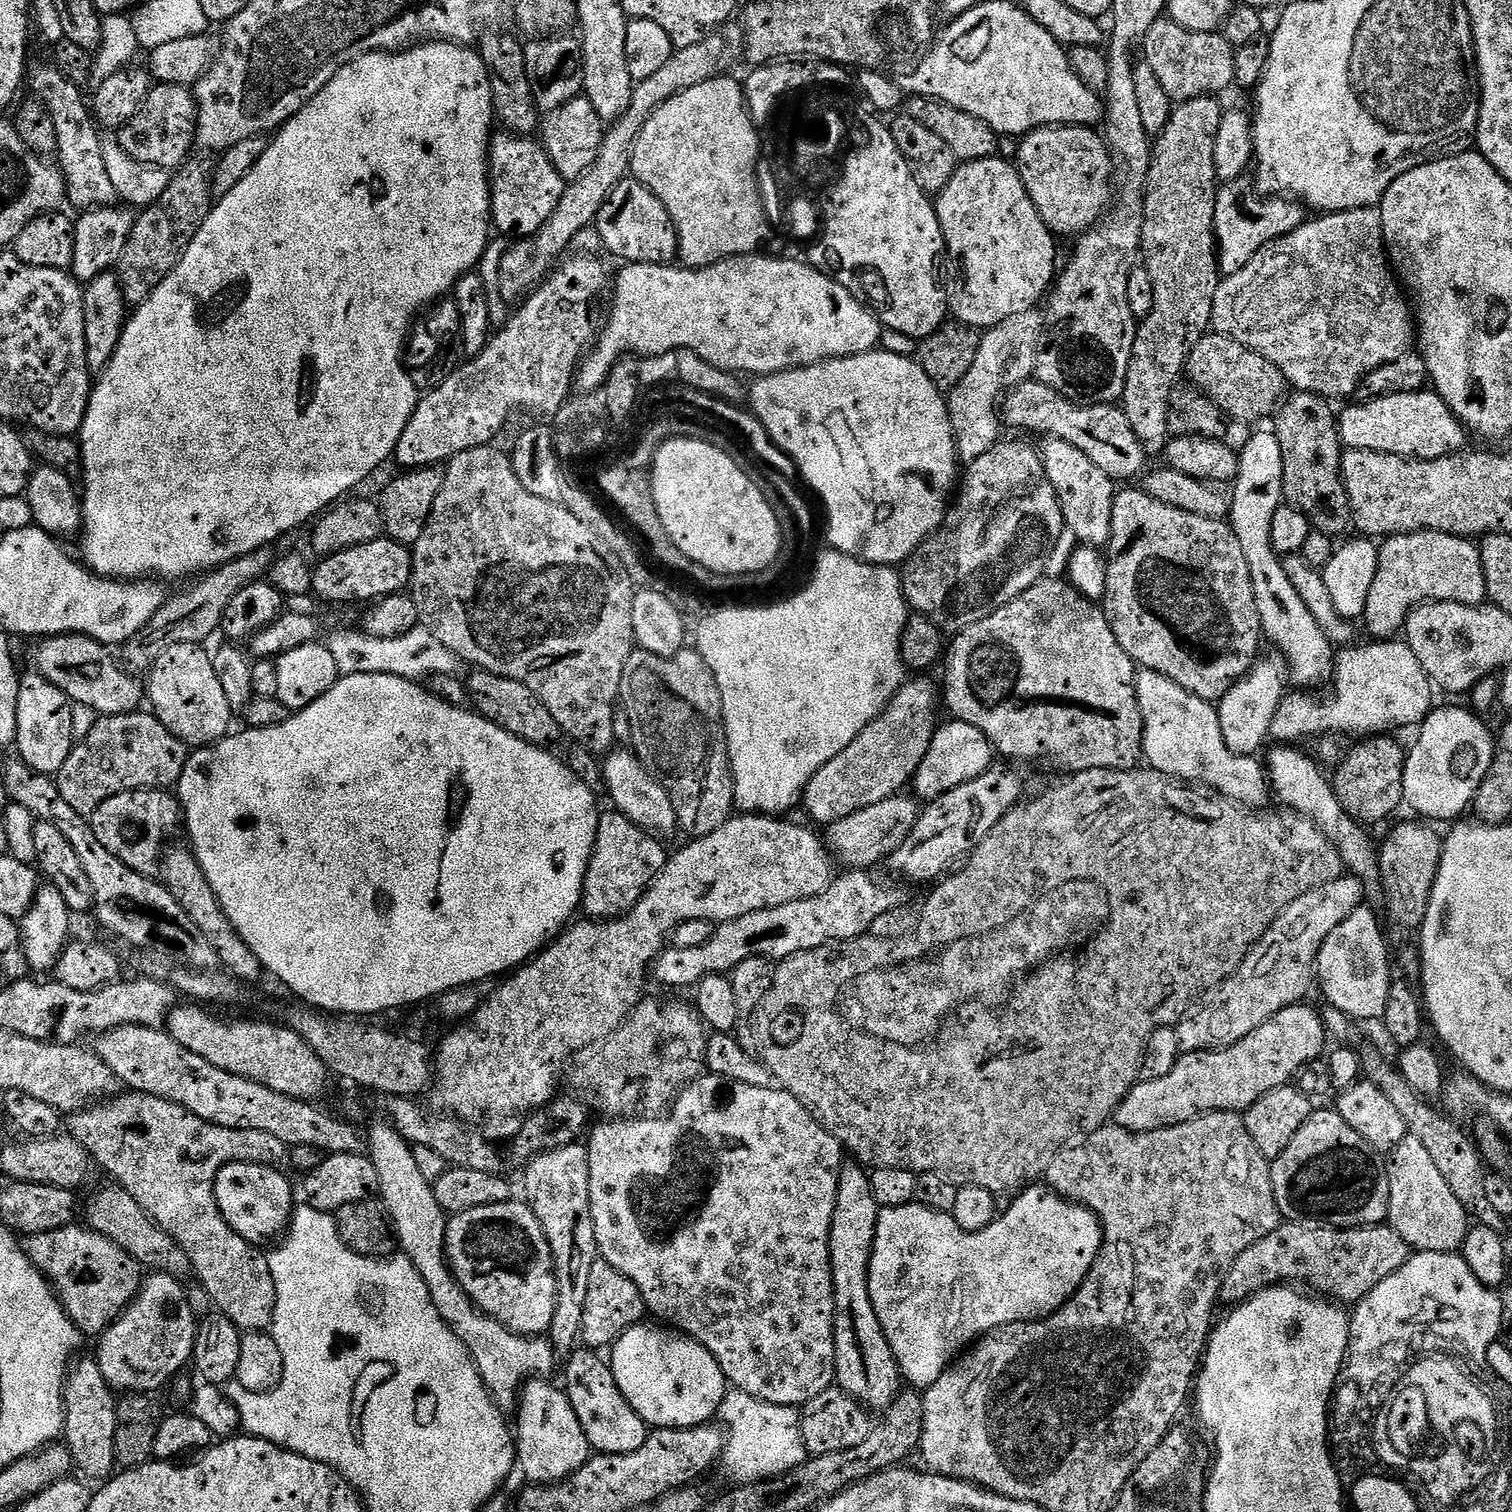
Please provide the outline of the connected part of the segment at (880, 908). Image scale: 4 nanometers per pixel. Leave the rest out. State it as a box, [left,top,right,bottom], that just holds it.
[654,870,908,988]

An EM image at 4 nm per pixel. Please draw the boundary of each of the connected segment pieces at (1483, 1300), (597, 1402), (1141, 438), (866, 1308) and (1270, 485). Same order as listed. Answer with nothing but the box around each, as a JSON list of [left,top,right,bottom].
[[1354,1252,1504,1341],[564,1350,650,1456],[1122,96,1224,457],[830,1165,902,1410],[1230,431,1334,690]]

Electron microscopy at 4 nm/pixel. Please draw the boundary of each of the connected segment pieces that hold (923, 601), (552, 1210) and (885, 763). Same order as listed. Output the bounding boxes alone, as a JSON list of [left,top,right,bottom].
[[902,442,1063,634],[524,1142,598,1354],[802,678,938,826]]

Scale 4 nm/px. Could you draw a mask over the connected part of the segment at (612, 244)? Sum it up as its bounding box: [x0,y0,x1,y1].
[594,178,678,264]

